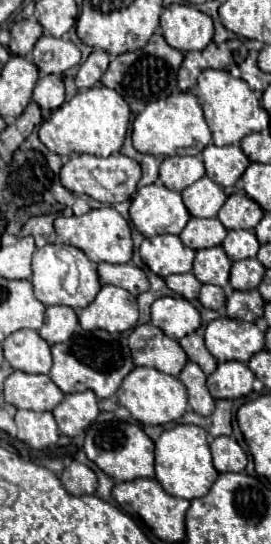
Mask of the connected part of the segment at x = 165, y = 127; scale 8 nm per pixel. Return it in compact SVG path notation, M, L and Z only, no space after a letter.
M189 91L157 99L145 107L133 121L133 147L149 155L197 155L211 143L211 131L205 123L197 97Z

